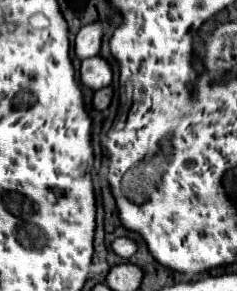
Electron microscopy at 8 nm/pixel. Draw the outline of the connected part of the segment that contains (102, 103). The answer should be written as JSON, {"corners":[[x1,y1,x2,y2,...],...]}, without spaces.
{"corners":[[104,87,104,89,98,89,96,93,94,93,94,99,92,99,92,105,96,107,96,109,106,109,110,103,112,103,112,95,114,95,114,89,112,87]]}

